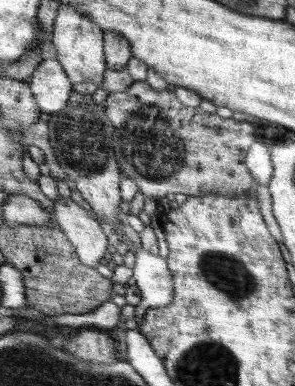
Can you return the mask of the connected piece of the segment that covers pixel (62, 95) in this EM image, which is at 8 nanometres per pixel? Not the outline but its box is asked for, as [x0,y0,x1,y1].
[28,60,73,114]

